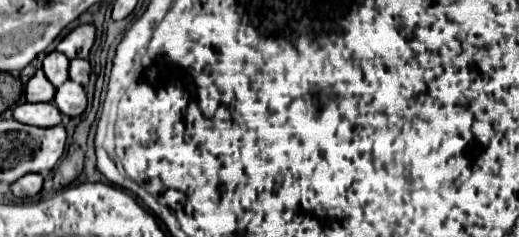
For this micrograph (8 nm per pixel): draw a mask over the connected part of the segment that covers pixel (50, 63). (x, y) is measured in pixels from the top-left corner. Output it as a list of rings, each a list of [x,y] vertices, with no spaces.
[[[50,51],[46,57],[44,57],[44,73],[46,77],[50,79],[50,83],[54,87],[60,87],[66,79],[68,79],[68,57],[60,51]]]

